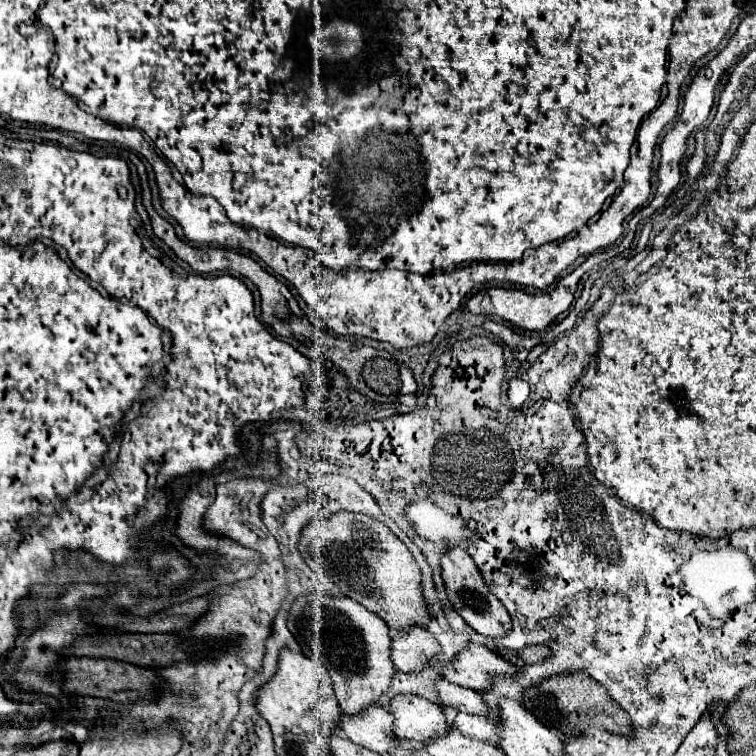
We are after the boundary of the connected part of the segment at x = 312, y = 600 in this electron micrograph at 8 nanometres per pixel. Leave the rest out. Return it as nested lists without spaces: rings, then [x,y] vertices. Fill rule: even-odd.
[[[309,593],[293,601],[287,625],[303,653],[329,671],[343,713],[359,713],[367,709],[367,705],[379,703],[379,699],[389,691],[395,675],[389,627],[363,605],[347,597],[339,599],[323,593]]]

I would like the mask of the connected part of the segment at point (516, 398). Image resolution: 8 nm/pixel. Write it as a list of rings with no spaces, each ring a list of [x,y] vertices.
[[[513,377],[509,381],[509,389],[507,389],[507,399],[513,407],[521,407],[525,403],[525,399],[529,397],[529,383],[519,379],[519,377]]]

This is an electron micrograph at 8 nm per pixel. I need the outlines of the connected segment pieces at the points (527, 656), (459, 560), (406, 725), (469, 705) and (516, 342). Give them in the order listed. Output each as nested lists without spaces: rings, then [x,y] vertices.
[[[533,645],[533,647],[527,647],[527,649],[517,653],[521,663],[525,663],[525,665],[535,663],[535,661],[547,661],[549,655],[551,655],[551,651],[545,645]]]
[[[457,547],[447,551],[441,557],[441,569],[443,569],[443,581],[447,585],[449,601],[457,609],[457,613],[467,621],[467,625],[471,625],[479,635],[491,639],[501,639],[511,631],[511,615],[507,615],[503,603],[489,591],[475,561],[467,555],[467,551]]]
[[[397,695],[389,703],[395,723],[393,731],[399,739],[413,739],[427,743],[449,729],[441,705],[417,695]]]
[[[439,681],[437,687],[439,687],[439,697],[445,705],[457,707],[459,711],[465,711],[465,713],[489,717],[491,707],[483,701],[481,693],[471,691],[467,687],[459,687],[459,685],[449,683],[449,681]]]
[[[487,319],[487,321],[483,323],[483,329],[485,329],[487,333],[491,333],[493,337],[501,339],[501,341],[513,351],[513,355],[517,357],[517,361],[521,361],[521,363],[527,361],[527,353],[529,353],[531,347],[535,345],[535,341],[533,341],[531,337],[519,335],[519,333],[513,331],[511,327],[507,327],[507,325],[499,323],[499,321],[491,321],[491,319]]]

